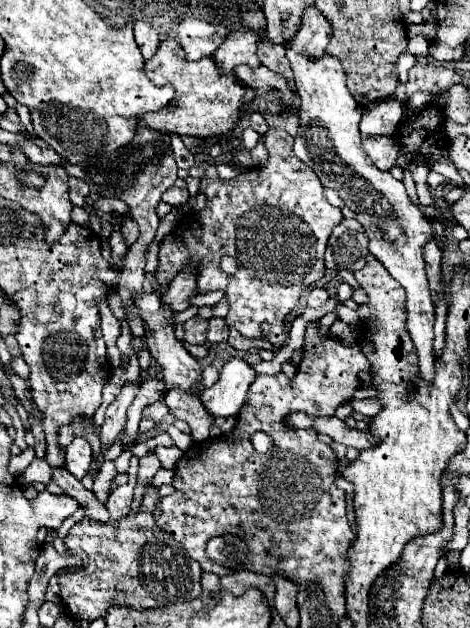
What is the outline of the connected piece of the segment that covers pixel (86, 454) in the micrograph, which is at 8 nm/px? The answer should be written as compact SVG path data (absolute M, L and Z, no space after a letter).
M75 436L75 440L65 448L65 468L75 476L75 478L83 478L85 472L89 470L93 462L93 452L91 446L85 438Z

